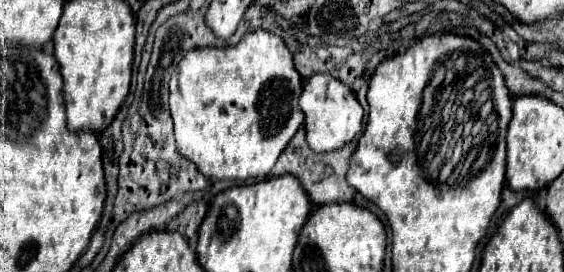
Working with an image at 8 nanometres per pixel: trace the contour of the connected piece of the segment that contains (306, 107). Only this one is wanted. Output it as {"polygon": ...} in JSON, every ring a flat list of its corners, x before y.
{"polygon":[[314,74,304,82,304,92,300,96,300,108,306,114,306,140,316,152,332,152,346,146,362,132,364,108,360,106,352,88,342,84,330,74]]}

